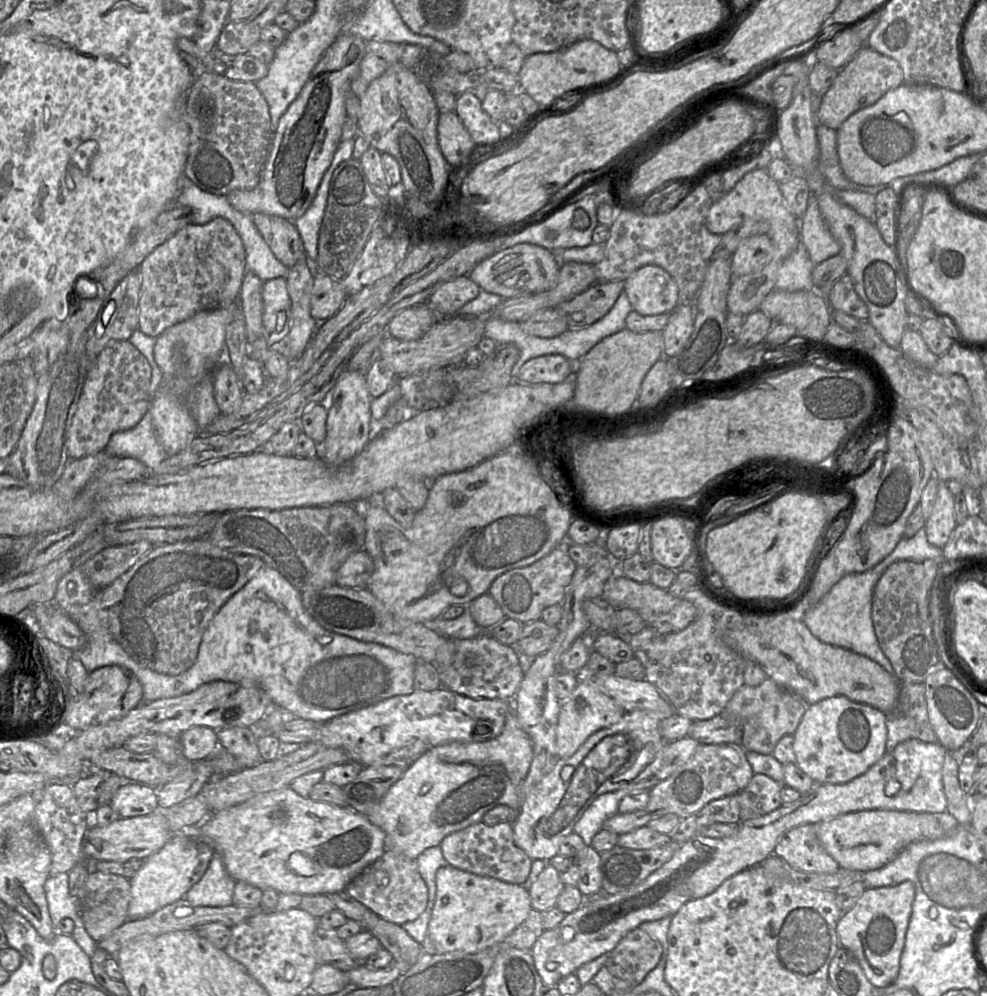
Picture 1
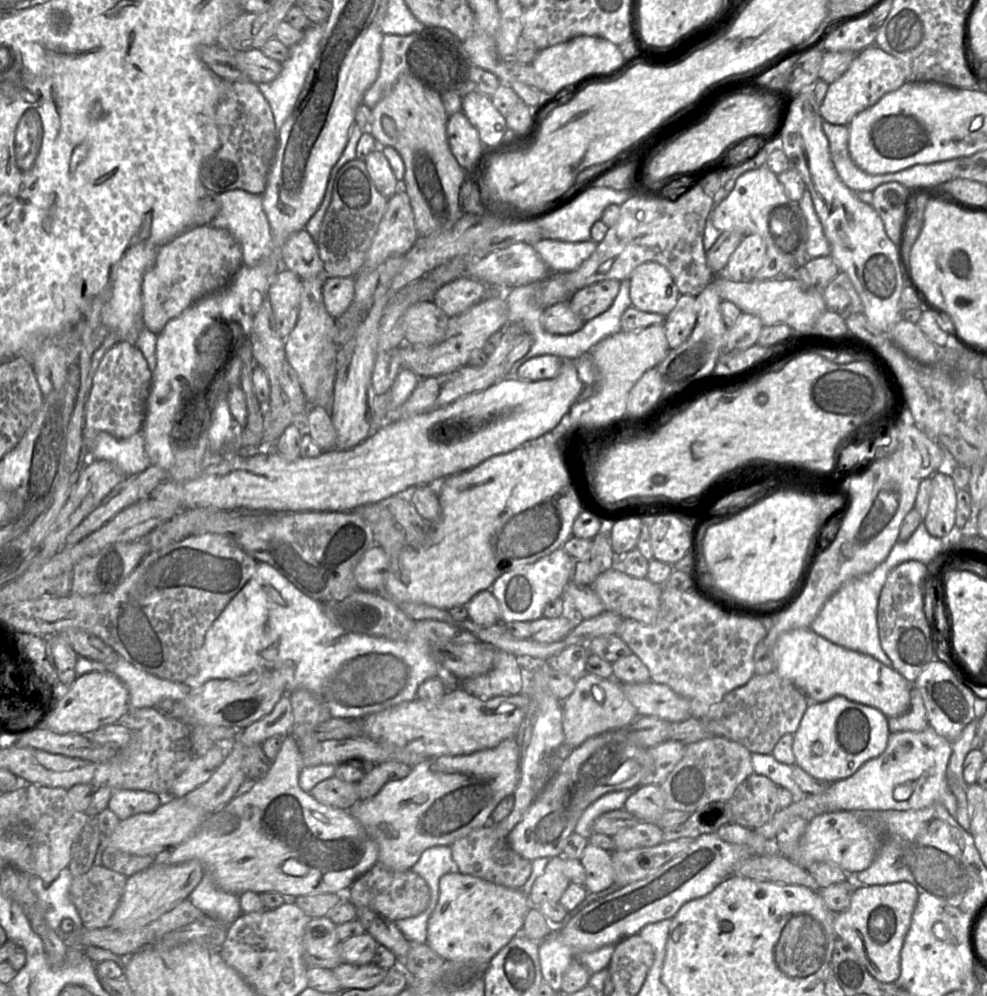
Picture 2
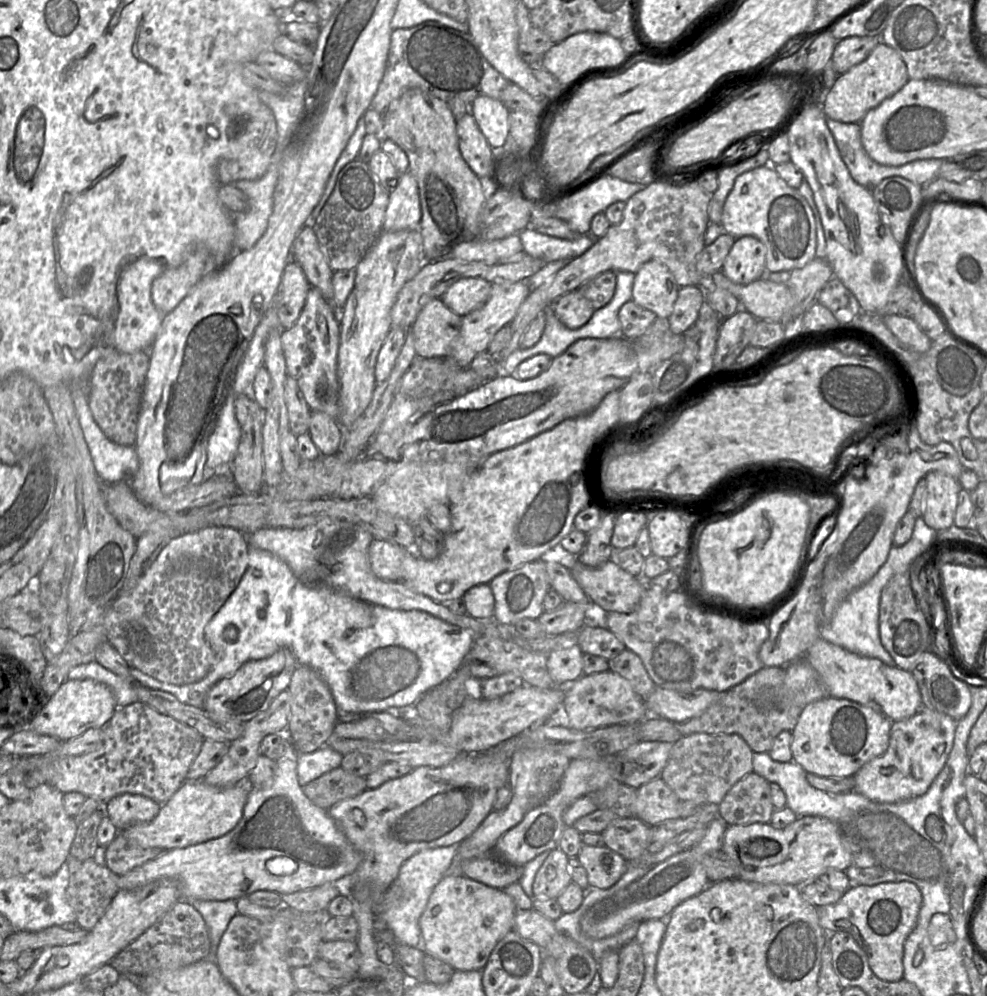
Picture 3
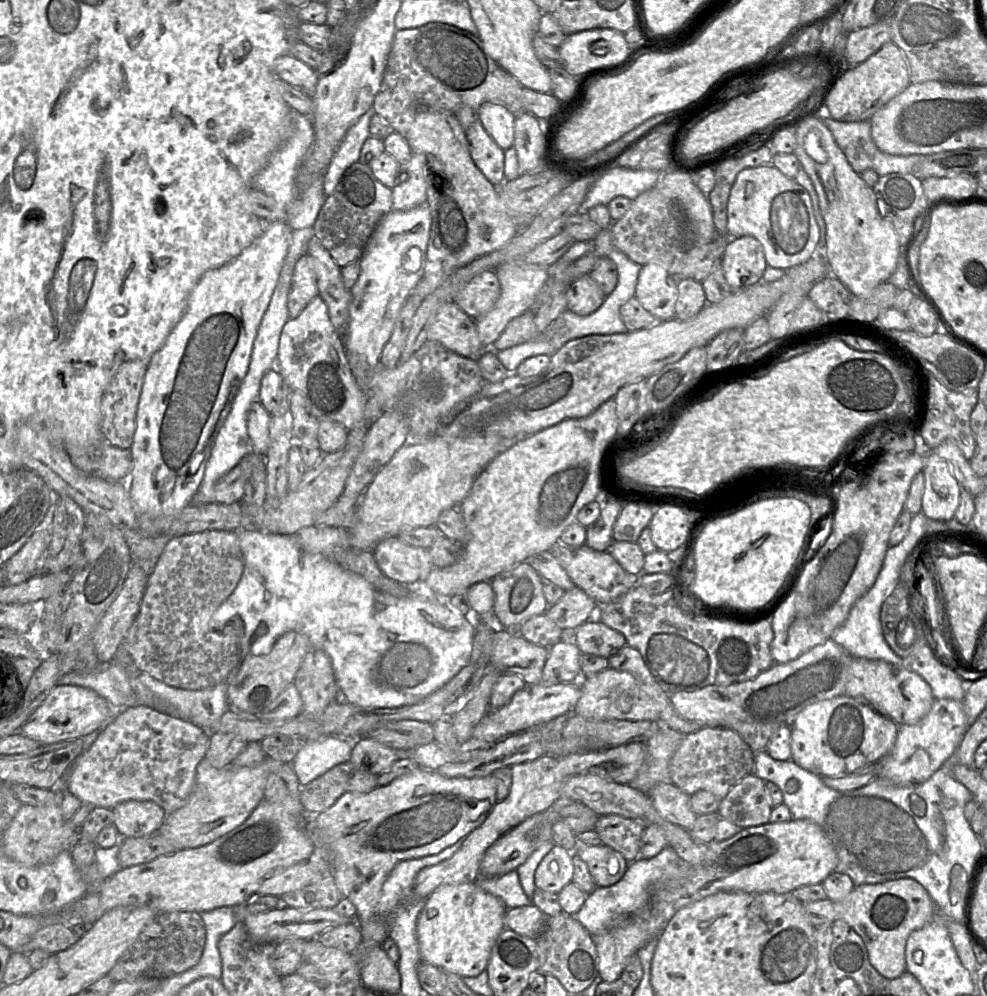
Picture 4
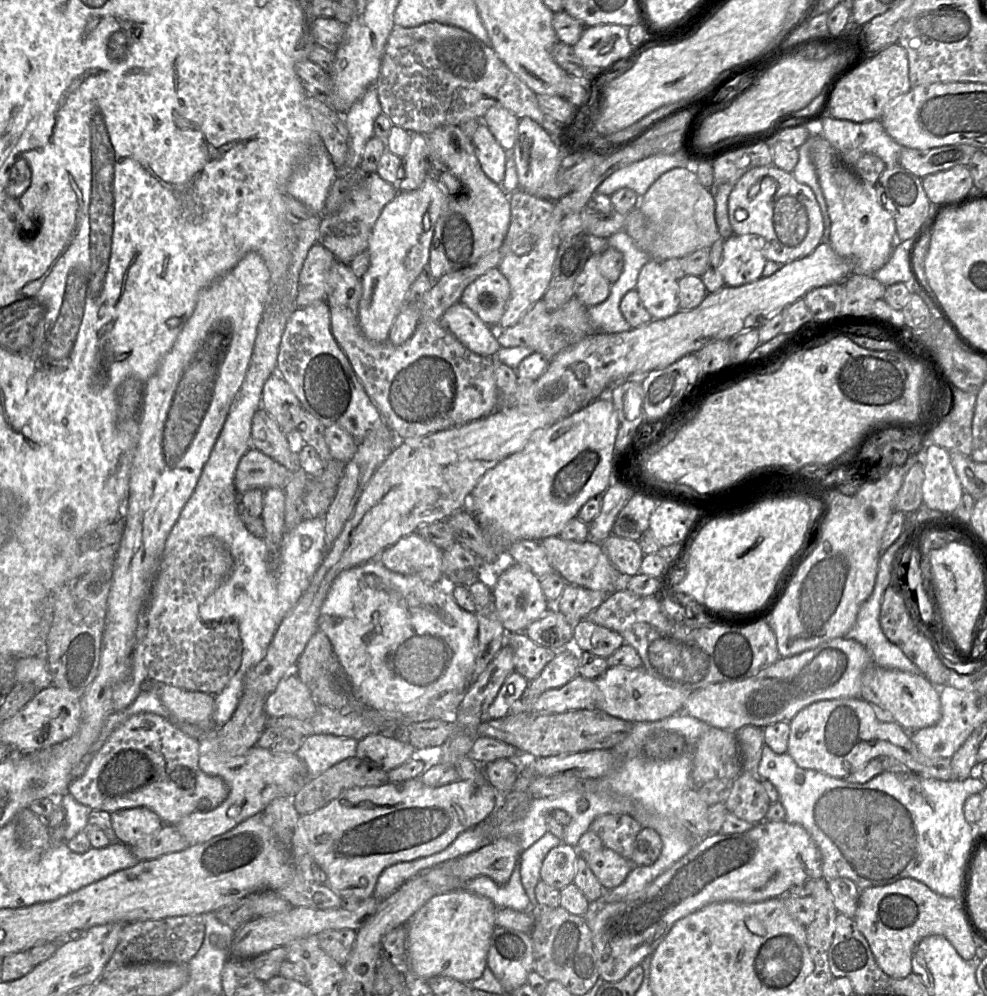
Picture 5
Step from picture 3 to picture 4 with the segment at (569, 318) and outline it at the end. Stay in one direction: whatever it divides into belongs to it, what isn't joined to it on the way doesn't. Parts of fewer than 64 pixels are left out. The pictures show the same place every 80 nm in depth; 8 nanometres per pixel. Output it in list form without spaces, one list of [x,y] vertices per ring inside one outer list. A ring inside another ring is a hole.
[[[589,274],[575,279],[567,290],[567,310],[585,316],[596,311],[605,295]]]

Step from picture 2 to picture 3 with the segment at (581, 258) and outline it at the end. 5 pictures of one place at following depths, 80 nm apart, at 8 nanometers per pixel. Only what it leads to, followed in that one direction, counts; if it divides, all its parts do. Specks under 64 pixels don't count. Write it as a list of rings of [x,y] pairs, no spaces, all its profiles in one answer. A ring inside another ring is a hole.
[[[523,229],[518,233],[523,251],[546,263],[574,259],[585,253],[596,241],[591,234],[582,234],[574,239],[561,239],[544,235],[532,229]]]

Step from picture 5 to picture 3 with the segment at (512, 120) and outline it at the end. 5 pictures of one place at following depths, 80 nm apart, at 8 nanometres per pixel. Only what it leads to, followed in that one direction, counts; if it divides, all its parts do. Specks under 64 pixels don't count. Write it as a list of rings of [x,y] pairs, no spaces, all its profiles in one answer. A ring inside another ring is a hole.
[[[488,96],[477,97],[469,111],[492,149],[501,149],[510,134],[509,113],[504,104]]]

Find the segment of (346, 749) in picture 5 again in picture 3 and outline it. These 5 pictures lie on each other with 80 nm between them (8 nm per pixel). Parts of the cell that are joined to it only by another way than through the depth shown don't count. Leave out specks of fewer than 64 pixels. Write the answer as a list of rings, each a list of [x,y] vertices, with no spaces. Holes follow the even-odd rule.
[[[323,745],[311,753],[299,753],[297,760],[297,776],[301,787],[321,775],[338,768],[343,755],[333,748]]]

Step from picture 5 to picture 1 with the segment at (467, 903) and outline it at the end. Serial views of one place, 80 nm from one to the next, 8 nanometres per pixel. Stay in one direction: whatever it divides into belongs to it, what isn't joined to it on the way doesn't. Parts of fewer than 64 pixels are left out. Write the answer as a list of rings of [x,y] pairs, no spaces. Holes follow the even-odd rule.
[[[450,864],[436,872],[436,899],[428,925],[429,949],[436,953],[480,952],[501,942],[526,920],[532,909],[529,891],[520,884],[480,876]]]

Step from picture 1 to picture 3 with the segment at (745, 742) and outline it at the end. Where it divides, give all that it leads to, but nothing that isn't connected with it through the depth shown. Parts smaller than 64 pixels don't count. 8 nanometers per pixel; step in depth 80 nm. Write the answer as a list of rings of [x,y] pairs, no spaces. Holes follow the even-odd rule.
[[[763,667],[744,682],[723,692],[720,699],[705,710],[701,715],[676,724],[682,736],[693,733],[706,734],[736,734],[748,744],[753,753],[768,753],[776,736],[784,731],[792,731],[804,708],[792,706],[790,709],[759,710],[753,703],[753,698],[762,687],[780,685],[785,677],[785,667]]]

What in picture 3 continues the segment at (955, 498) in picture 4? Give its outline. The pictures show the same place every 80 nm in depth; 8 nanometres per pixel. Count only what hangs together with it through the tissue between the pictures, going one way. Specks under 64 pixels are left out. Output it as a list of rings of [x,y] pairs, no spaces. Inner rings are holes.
[[[931,471],[925,476],[927,482],[923,519],[932,529],[945,530],[954,525],[958,495],[962,487],[958,479]]]

